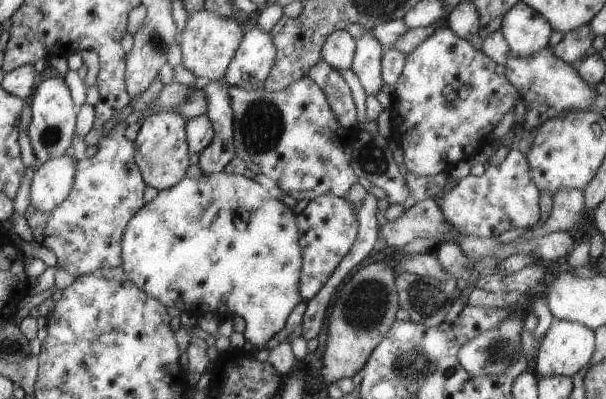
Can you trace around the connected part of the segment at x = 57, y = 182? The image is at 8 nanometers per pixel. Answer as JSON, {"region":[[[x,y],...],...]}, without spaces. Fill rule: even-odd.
{"region":[[[71,151],[44,162],[32,178],[30,204],[38,212],[49,212],[70,193],[76,174],[76,161]]]}

